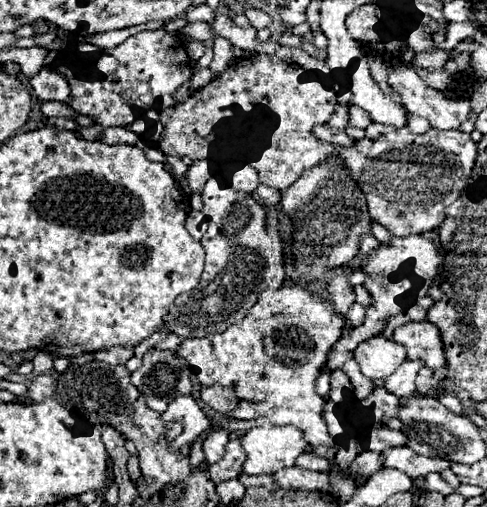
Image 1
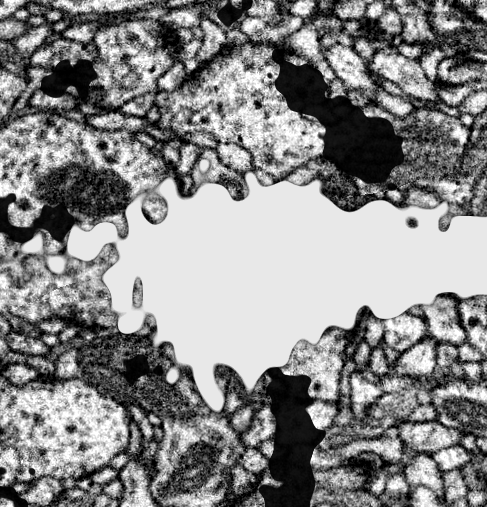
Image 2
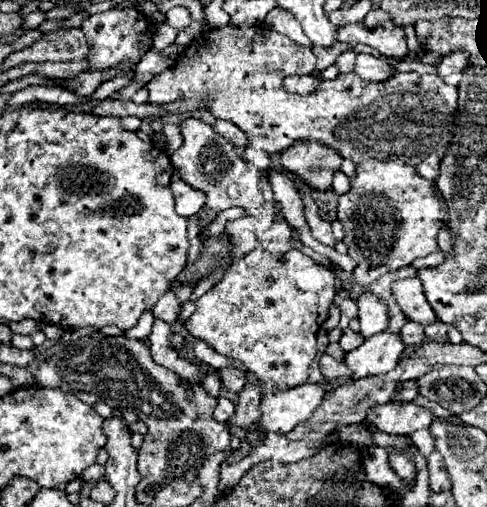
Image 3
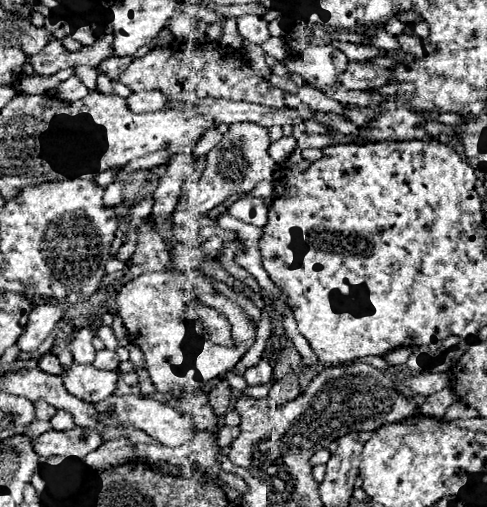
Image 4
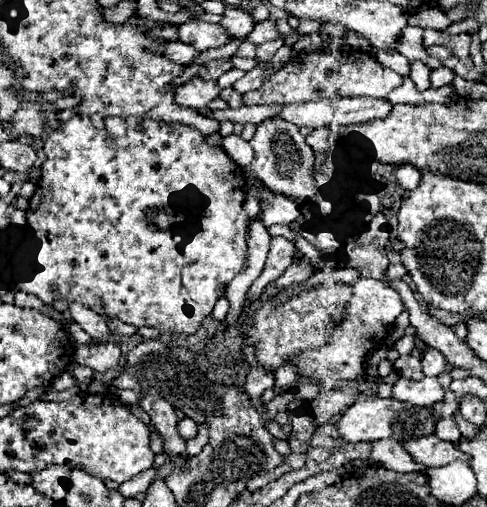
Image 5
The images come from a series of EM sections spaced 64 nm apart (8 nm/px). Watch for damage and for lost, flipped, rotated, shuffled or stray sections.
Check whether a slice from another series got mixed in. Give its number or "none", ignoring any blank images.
none

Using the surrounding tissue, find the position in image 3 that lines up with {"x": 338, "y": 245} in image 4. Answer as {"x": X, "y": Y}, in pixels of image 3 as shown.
{"x": 107, "y": 213}

